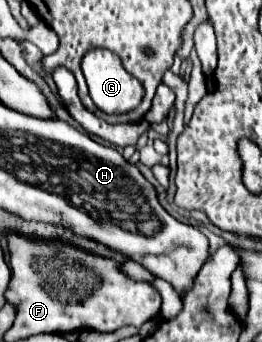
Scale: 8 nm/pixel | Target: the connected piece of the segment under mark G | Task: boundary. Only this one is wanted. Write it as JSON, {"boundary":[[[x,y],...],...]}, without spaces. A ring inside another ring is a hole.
{"boundary":[[[107,49],[89,51],[81,61],[81,71],[87,79],[91,99],[101,111],[105,111],[105,113],[125,113],[125,111],[131,111],[133,107],[137,107],[137,103],[141,103],[141,95],[143,95],[141,83],[137,83],[137,79],[133,79],[133,75],[129,75],[121,67],[121,61],[111,51],[107,51]]]}

